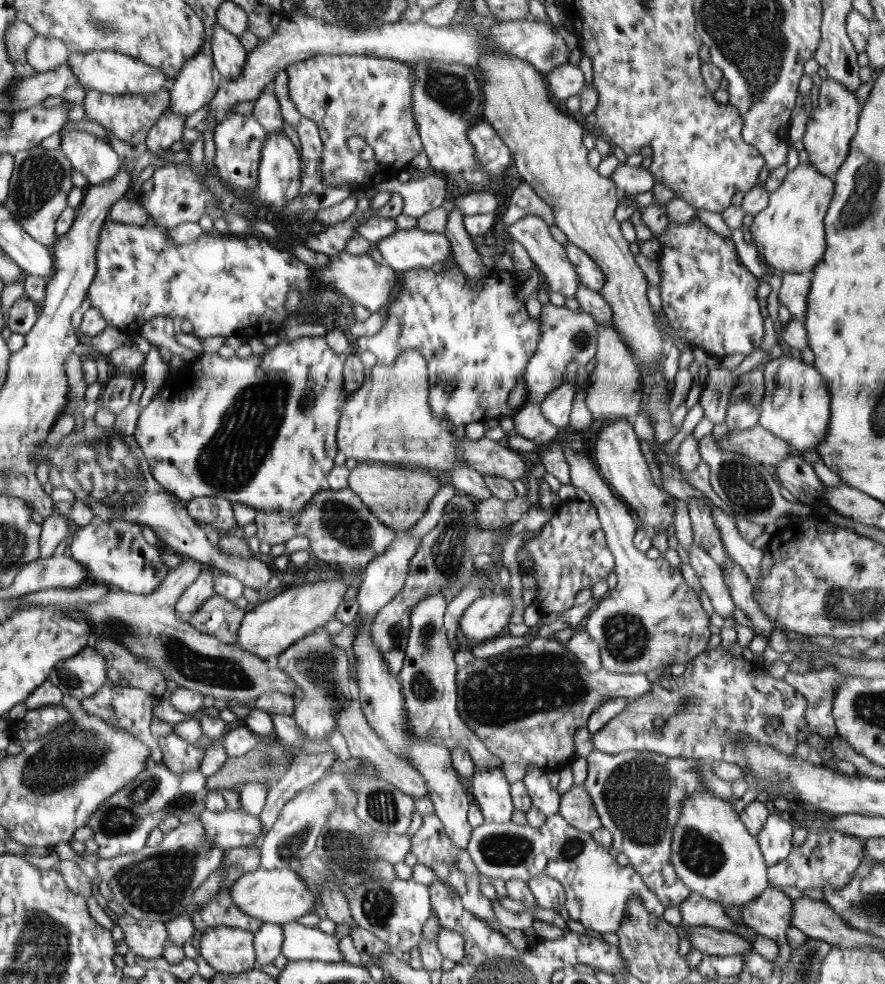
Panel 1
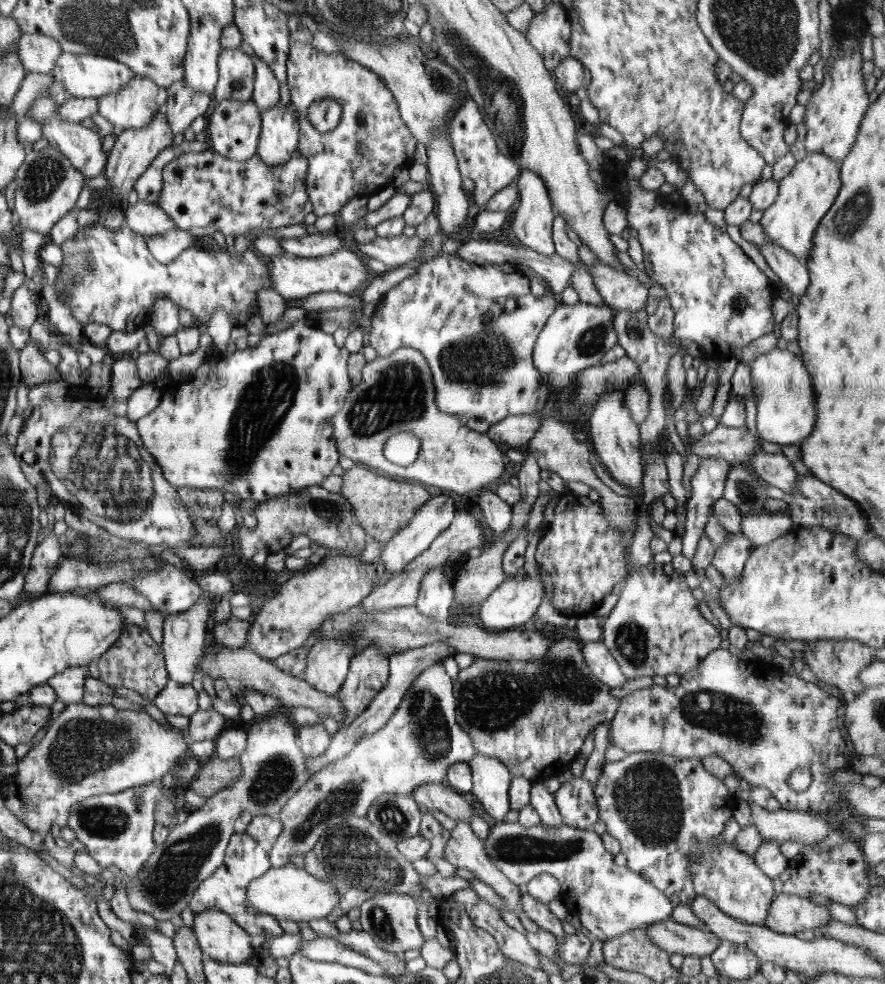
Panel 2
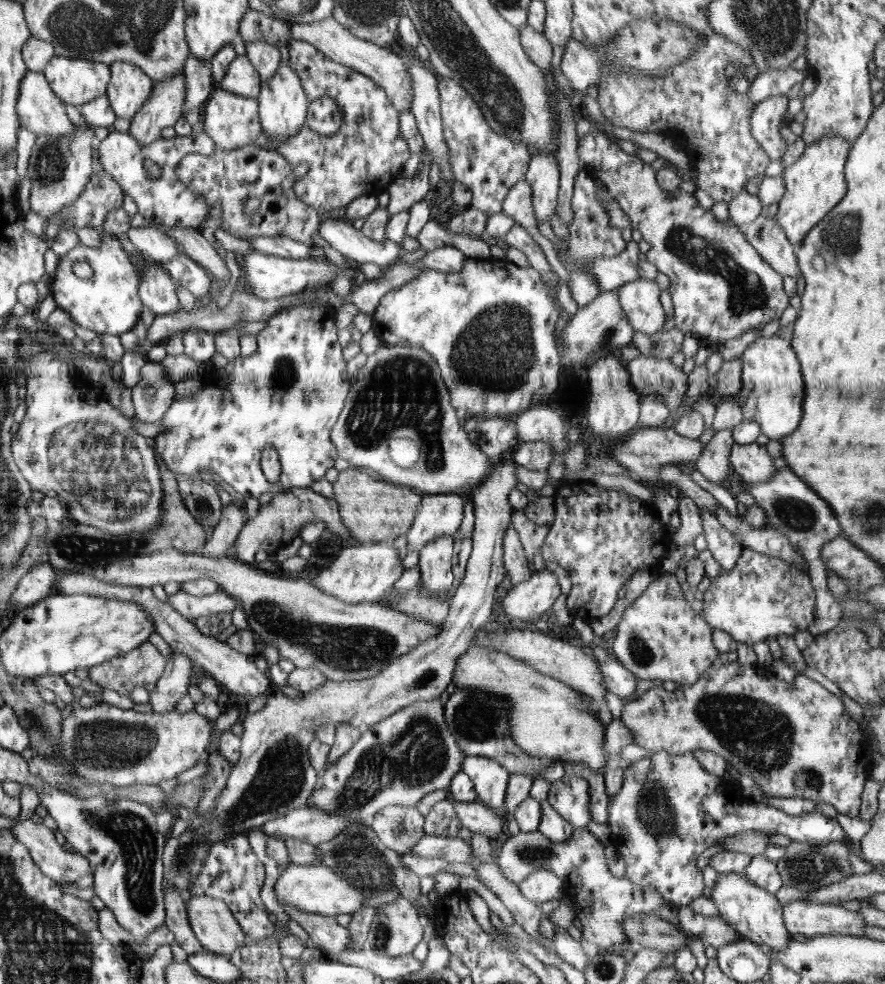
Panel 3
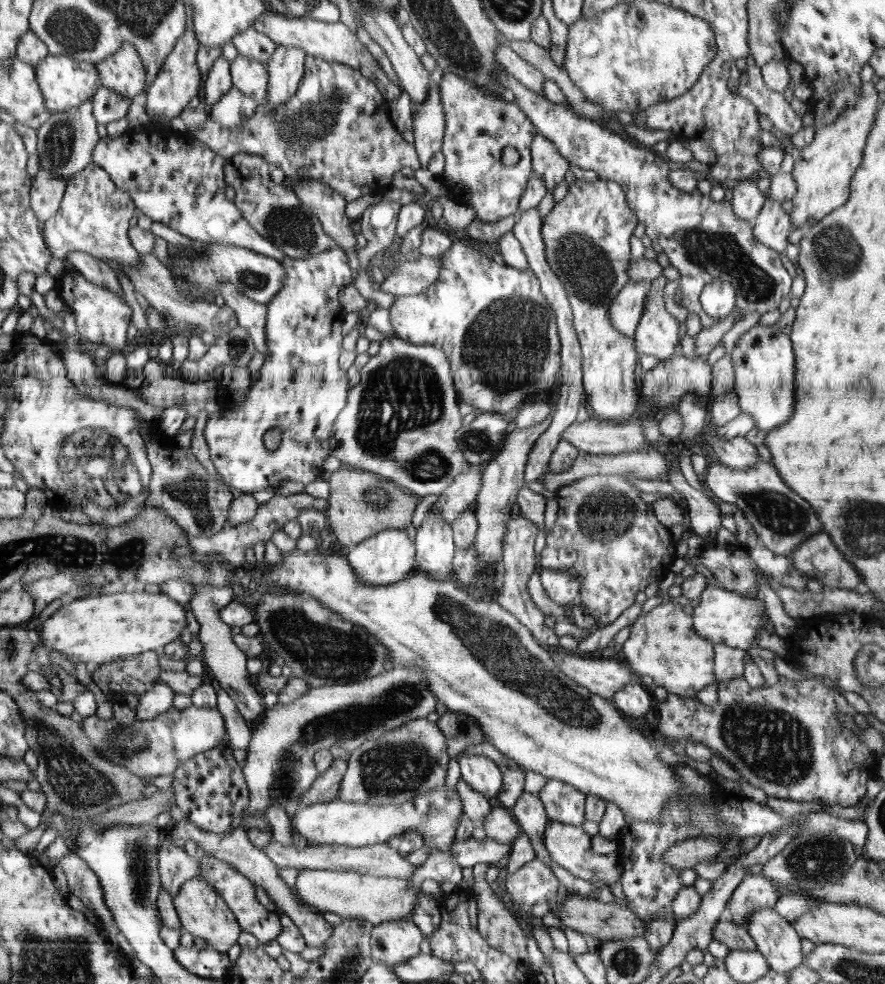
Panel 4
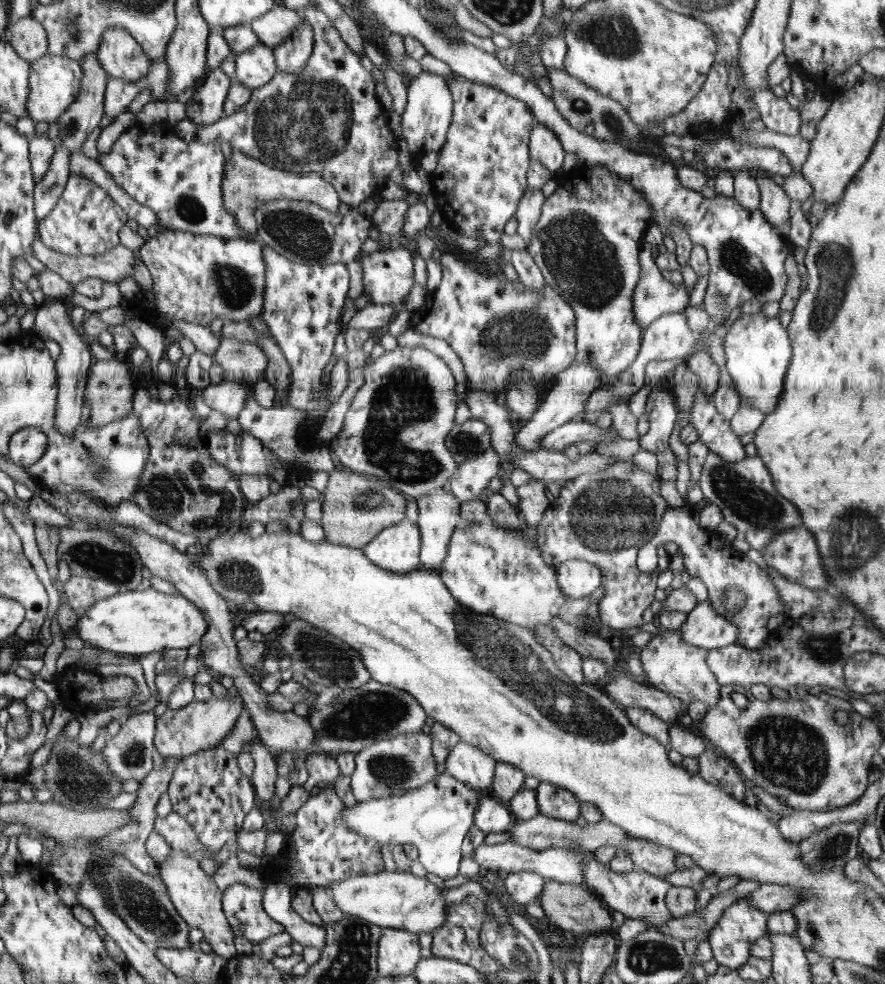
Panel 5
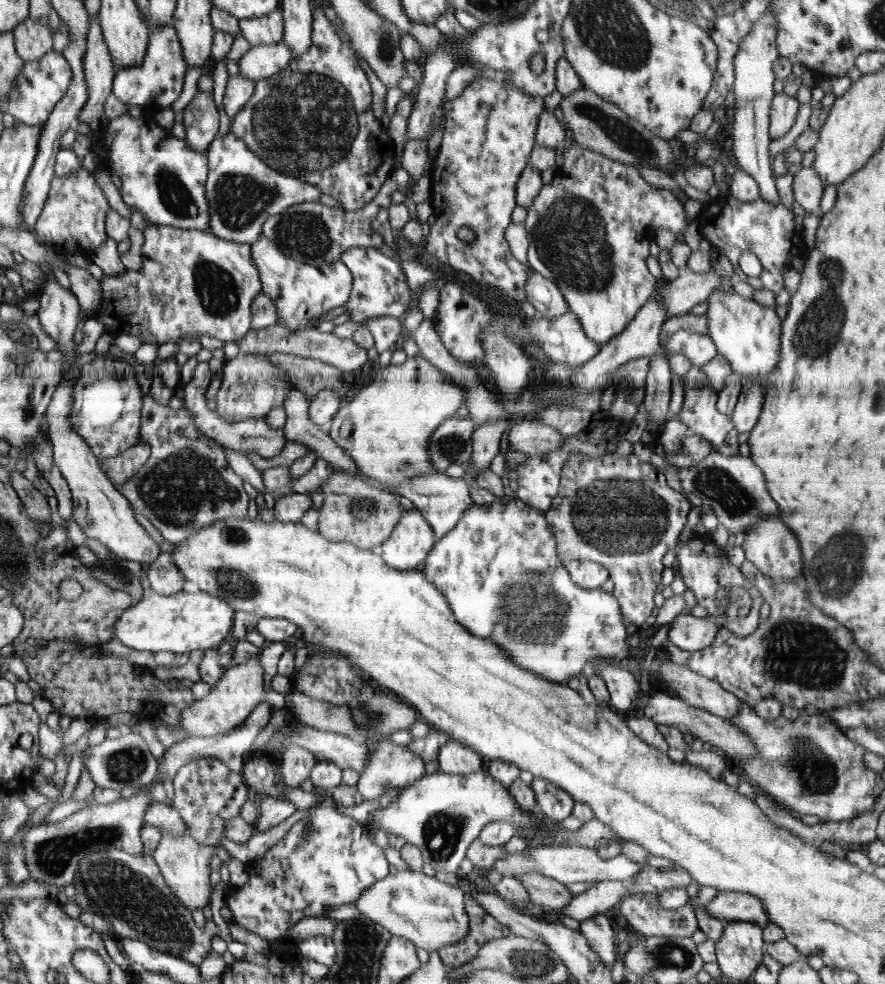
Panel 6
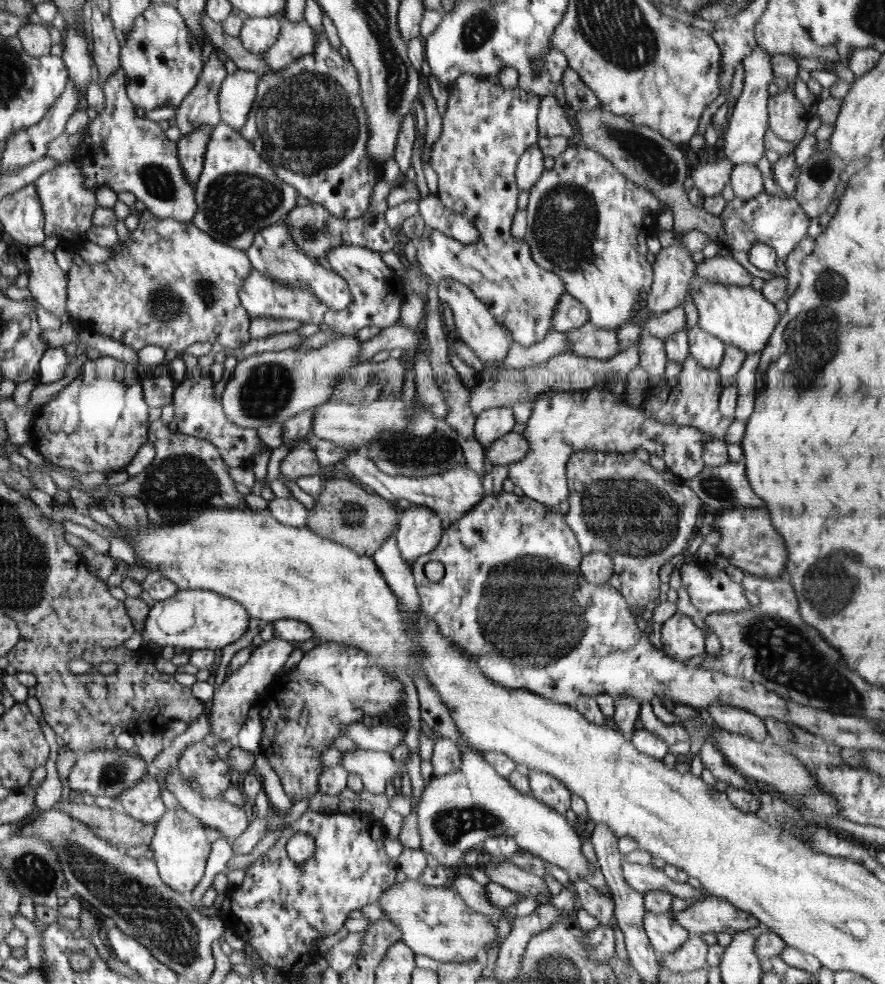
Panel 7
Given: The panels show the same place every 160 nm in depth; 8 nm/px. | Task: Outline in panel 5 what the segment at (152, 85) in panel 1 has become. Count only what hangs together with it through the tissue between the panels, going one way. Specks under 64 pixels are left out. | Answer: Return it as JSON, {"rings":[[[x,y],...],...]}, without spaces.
{"rings":[[[45,55],[32,64],[32,74],[29,75],[29,99],[26,104],[26,116],[34,123],[52,123],[65,115],[71,105],[77,101],[81,93],[81,81],[84,70],[81,61],[70,57]]]}

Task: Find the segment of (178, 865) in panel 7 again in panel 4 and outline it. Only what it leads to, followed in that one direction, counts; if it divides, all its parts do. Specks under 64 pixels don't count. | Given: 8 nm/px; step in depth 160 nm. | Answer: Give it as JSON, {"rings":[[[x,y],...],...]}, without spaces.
{"rings":[[[202,878],[188,879],[179,890],[173,903],[181,920],[183,930],[190,932],[196,938],[204,938],[210,948],[227,953],[240,936],[240,922],[234,916],[232,909],[216,894],[216,888]]]}

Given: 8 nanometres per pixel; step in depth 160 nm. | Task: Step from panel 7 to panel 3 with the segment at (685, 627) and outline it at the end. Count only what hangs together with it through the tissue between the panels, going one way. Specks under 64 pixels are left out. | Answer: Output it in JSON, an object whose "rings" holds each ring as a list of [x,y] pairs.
{"rings":[[[745,548],[736,566],[730,571],[724,571],[712,580],[709,588],[704,592],[703,611],[704,620],[714,629],[730,634],[737,643],[747,644],[756,648],[758,643],[778,635],[793,635],[800,630],[808,630],[814,622],[816,608],[816,594],[808,571],[800,570],[784,560],[766,556]]]}

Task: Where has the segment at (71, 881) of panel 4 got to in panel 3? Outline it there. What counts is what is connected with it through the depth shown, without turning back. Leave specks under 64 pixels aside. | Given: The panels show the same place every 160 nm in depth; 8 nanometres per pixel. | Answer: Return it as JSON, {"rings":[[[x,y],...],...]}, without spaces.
{"rings":[[[16,819],[11,828],[13,835],[26,845],[32,854],[33,860],[41,867],[46,876],[54,880],[69,883],[68,872],[77,872],[78,879],[73,885],[83,889],[93,886],[93,870],[89,860],[80,853],[71,853],[63,849],[56,839],[54,832],[44,824],[34,824],[32,820]]]}

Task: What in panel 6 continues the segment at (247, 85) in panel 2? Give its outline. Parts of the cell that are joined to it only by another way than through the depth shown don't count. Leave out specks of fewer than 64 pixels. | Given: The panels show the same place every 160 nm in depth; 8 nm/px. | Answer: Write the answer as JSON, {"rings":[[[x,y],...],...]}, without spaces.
{"rings":[[[284,41],[271,45],[251,46],[239,60],[239,74],[254,82],[268,79],[287,68],[293,58],[292,51]]]}

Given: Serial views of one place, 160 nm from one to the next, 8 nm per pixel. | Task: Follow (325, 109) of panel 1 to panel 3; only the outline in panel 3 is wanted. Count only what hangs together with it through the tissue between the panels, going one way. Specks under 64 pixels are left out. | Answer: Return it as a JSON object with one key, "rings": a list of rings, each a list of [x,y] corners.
{"rings":[[[290,38],[287,47],[290,50],[290,66],[303,73],[302,85],[308,102],[318,100],[322,96],[334,100],[342,112],[342,125],[334,135],[320,135],[312,131],[304,122],[298,133],[294,133],[292,137],[279,144],[273,144],[270,137],[266,137],[266,133],[262,130],[254,146],[278,152],[290,165],[304,164],[304,162],[308,164],[308,171],[301,180],[296,181],[293,190],[301,201],[316,209],[319,214],[346,207],[360,195],[378,196],[387,191],[389,184],[399,179],[404,163],[410,158],[408,142],[400,134],[400,112],[394,109],[384,90],[364,73],[329,60],[329,57],[309,42]]]}

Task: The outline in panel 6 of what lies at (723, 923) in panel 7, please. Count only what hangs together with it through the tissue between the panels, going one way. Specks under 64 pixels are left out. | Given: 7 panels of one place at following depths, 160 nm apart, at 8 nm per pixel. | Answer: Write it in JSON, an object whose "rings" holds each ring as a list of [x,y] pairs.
{"rings":[[[718,891],[716,897],[706,905],[706,910],[712,918],[723,923],[746,921],[764,928],[770,922],[761,900],[743,892]]]}

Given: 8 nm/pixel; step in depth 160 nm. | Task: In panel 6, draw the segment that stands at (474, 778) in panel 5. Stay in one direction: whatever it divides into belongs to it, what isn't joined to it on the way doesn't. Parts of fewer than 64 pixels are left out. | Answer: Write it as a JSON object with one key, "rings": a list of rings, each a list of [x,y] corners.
{"rings":[[[449,740],[440,747],[437,764],[440,776],[468,776],[485,769],[487,761],[465,744]]]}

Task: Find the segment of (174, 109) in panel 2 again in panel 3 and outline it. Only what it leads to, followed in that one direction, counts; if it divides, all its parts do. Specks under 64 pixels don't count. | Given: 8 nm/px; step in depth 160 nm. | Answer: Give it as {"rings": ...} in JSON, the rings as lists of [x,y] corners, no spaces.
{"rings":[[[192,57],[186,60],[184,76],[186,76],[186,102],[183,113],[189,109],[199,109],[209,100],[212,93],[213,76],[209,64],[202,63],[198,58]]]}

